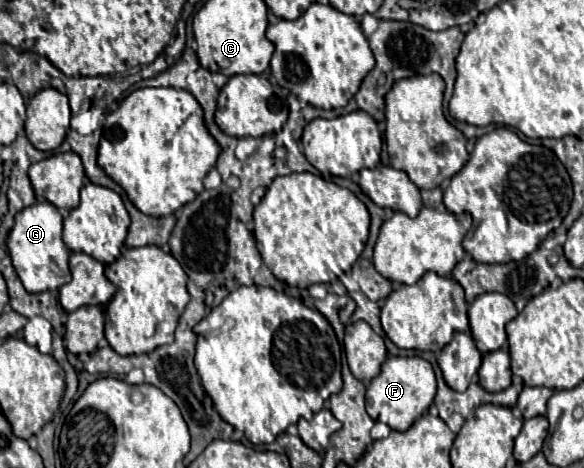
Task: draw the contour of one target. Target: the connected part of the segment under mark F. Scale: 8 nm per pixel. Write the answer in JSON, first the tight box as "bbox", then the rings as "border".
{"bbox":[367,357,437,431],"border":[[[389,357],[381,367],[379,377],[367,387],[367,413],[395,431],[407,431],[433,405],[435,393],[437,381],[429,361],[421,357]]]}

